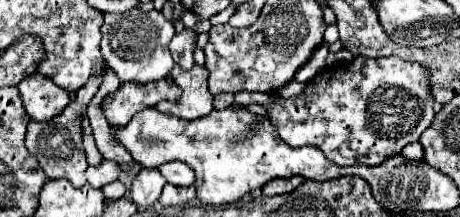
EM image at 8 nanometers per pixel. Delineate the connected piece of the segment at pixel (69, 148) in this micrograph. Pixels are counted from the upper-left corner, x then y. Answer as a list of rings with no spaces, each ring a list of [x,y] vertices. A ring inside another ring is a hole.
[[[92,76],[88,84],[78,90],[78,94],[72,94],[72,102],[66,106],[66,110],[52,120],[46,122],[30,122],[28,124],[28,134],[26,134],[26,148],[38,158],[44,174],[48,178],[66,178],[72,182],[72,186],[80,188],[86,184],[86,156],[82,150],[82,114],[86,112],[88,102],[96,94],[102,78]]]

